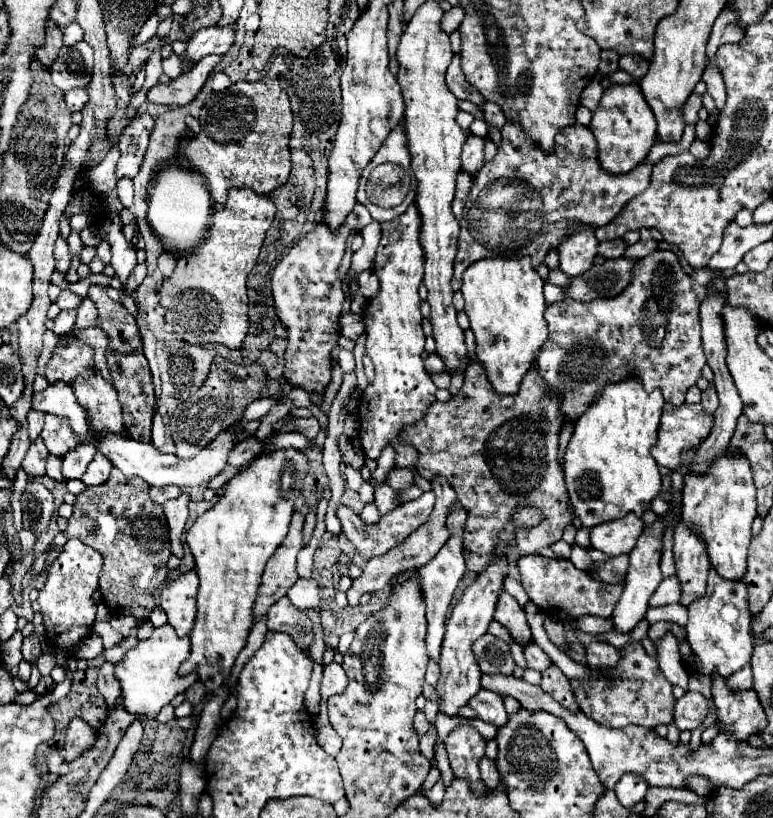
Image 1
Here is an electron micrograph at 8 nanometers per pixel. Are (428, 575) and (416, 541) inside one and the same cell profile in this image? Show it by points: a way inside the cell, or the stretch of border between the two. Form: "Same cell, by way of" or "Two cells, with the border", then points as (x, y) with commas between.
Two cells, with the border (416, 570), (422, 568), (435, 558), (437, 552), (443, 548), (444, 543), (447, 543), (448, 537), (452, 535), (447, 526), (447, 516)

